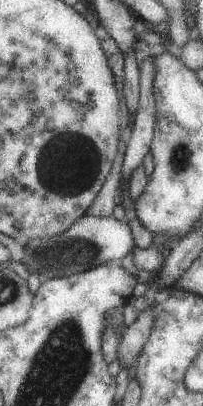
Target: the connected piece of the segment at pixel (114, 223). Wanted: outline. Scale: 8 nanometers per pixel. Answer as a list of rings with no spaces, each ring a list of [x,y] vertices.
[[[82,215],[65,231],[50,238],[31,240],[24,245],[25,254],[20,260],[30,274],[38,273],[42,280],[70,276],[96,265],[113,262],[120,263],[121,259],[133,247],[131,229],[123,221],[113,216],[99,217]]]

